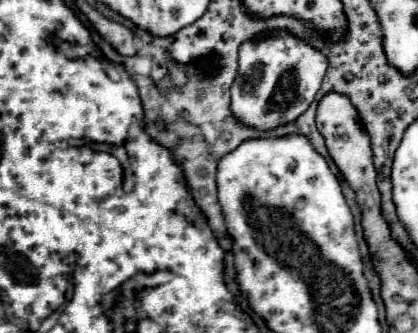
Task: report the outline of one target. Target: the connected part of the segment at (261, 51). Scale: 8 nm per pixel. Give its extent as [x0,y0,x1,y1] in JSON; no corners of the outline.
[231,31,329,129]

